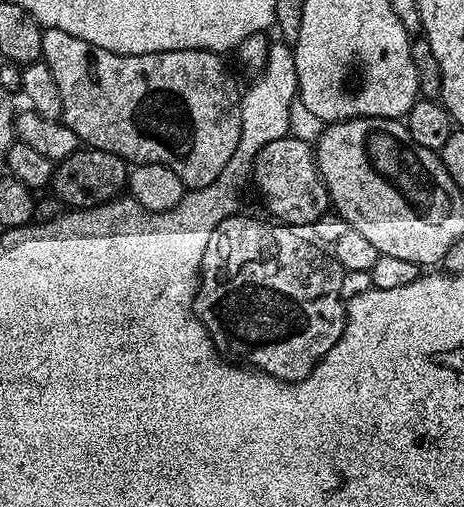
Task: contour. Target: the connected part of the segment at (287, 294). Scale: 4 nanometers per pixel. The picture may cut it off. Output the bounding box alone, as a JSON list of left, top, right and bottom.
[195,213,346,383]

